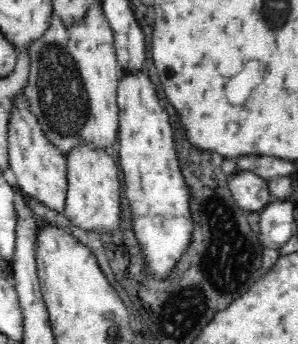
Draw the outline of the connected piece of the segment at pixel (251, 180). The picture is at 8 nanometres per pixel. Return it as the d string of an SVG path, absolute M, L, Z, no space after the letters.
M237 169L234 176L228 178L230 190L234 192L234 200L247 213L261 213L273 200L267 181L251 171Z

